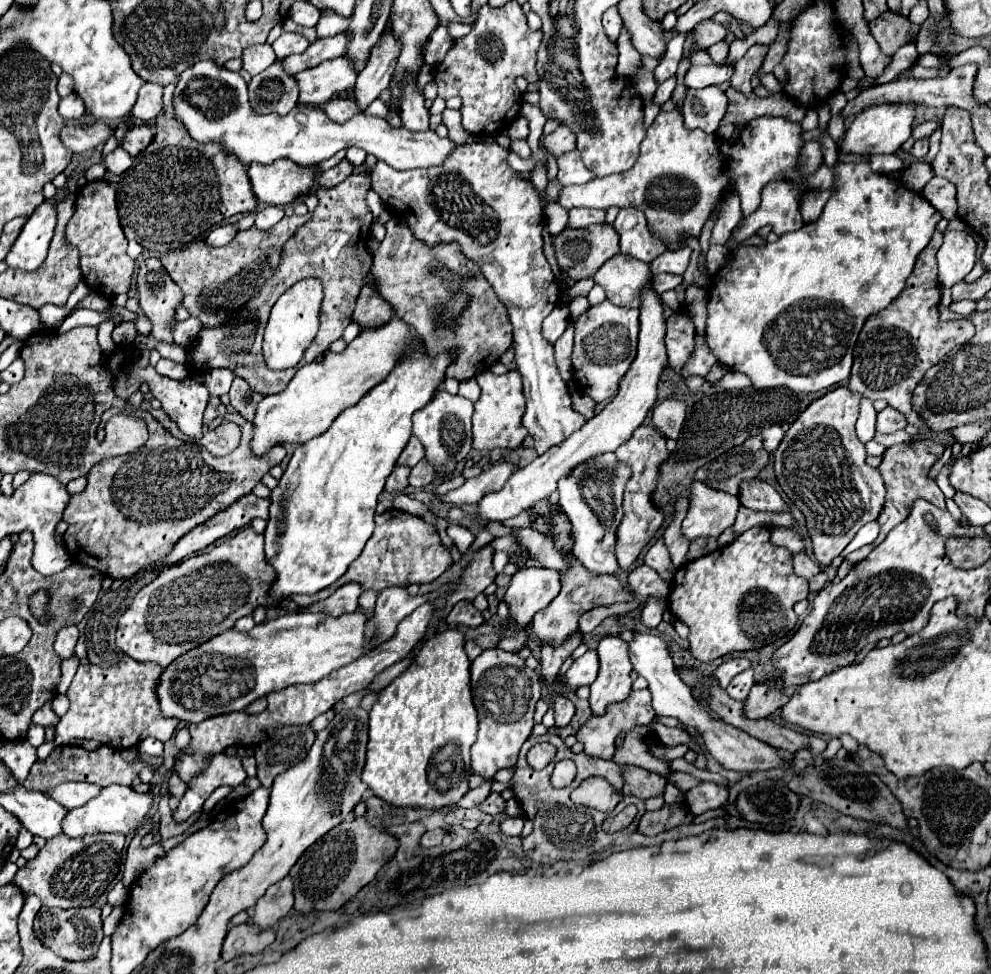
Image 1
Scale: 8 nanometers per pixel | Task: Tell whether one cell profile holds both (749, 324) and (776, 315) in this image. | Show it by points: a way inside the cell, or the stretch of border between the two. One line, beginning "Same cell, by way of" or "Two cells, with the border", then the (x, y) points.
Same cell, by way of (762, 319)

